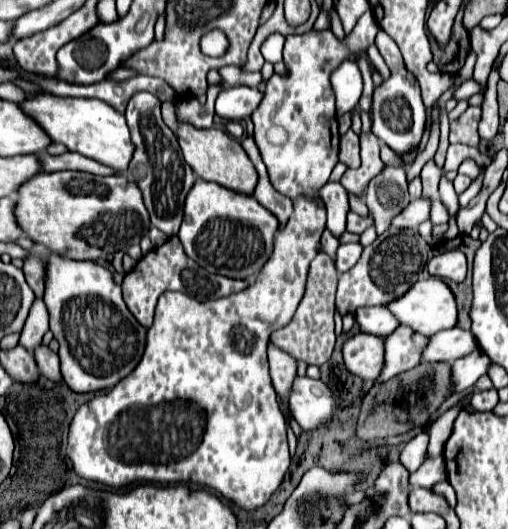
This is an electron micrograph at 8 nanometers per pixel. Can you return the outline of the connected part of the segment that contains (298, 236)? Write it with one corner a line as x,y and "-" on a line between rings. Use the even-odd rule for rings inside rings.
298,197
290,221
276,237
272,257
248,289
216,301
196,301
186,293
172,291
158,299
154,325
148,329
146,351
138,367
114,389
82,405
72,419
68,457
80,477
100,481
114,489
138,481
192,481
222,493
246,511
256,509
270,499
288,471
290,453
286,421
276,407
268,373
268,333
291,321
304,295
308,265
316,257
316,245
320,243
324,227
326,209
322,201
-
262,399
270,399
268,409
262,409

